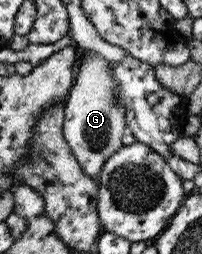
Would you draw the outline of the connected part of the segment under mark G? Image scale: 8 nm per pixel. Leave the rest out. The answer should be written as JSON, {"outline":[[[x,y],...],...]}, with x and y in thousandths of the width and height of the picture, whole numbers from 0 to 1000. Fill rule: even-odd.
{"outline":[[[396,193],[391,205],[406,248],[322,398],[307,524],[347,594],[396,646],[396,665],[465,701],[485,697],[525,626],[609,575],[594,547],[634,500],[619,429],[569,402],[569,366],[589,343],[535,272],[535,244],[475,217],[470,201]]]}

